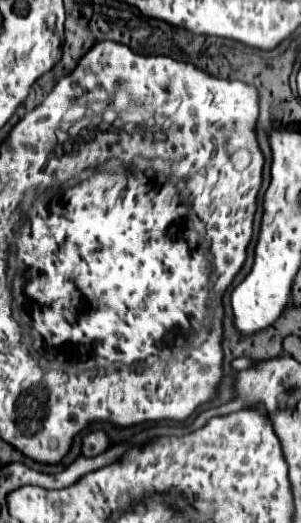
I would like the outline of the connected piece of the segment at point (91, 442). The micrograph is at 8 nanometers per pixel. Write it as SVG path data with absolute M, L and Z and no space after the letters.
M91 431L83 437L81 453L85 457L95 457L109 447L109 435L105 431Z

